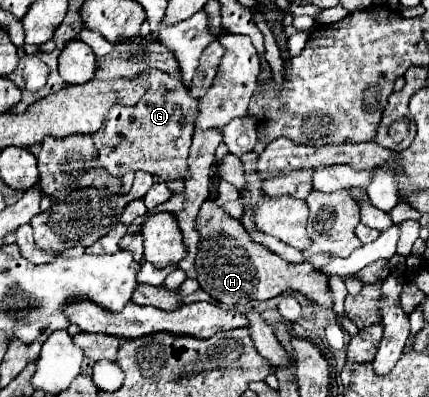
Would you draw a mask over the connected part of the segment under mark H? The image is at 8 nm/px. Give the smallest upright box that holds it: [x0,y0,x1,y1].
[196,199,332,309]

